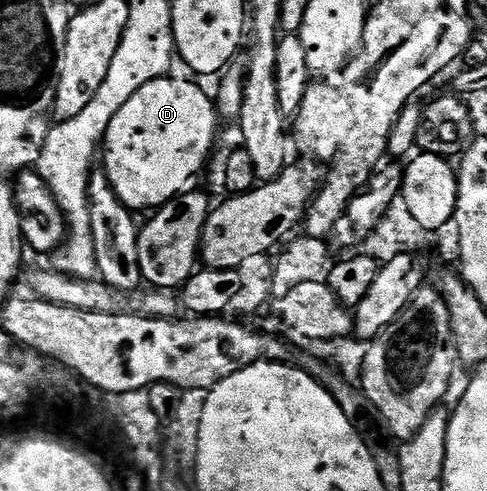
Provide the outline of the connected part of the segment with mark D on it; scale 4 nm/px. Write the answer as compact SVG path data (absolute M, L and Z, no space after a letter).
M165 76L138 88L122 108L110 120L110 128L104 134L102 143L102 171L109 180L113 192L122 205L132 212L151 211L172 201L173 198L189 189L188 181L199 172L212 150L212 141L216 138L216 103L200 86L192 82L183 82L180 78Z

